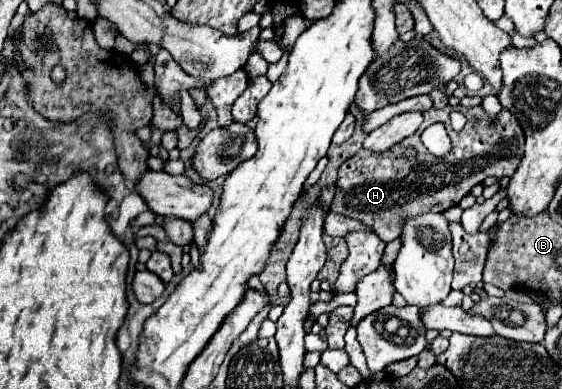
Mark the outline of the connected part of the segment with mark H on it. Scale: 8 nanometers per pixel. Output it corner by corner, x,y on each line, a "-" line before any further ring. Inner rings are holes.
447,106
443,110
431,108
423,116
425,120
421,124
421,130
395,144
387,152
375,154
369,150
359,150
353,158
341,164
331,212
361,220
371,226
383,242
391,242
399,236
399,228
403,228
403,220
407,220
407,216
419,216
423,212
445,212
447,208
459,204
459,200
467,196
469,190
475,184
481,184
485,178
511,176
519,160
523,158
523,128
507,110
499,114
495,126
489,124
489,118
481,106
-
451,110
461,110
467,116
467,124
459,132
455,132
449,124
-
431,122
443,122
451,136
453,148
443,158
431,156
421,142
421,132
-
405,146
413,146
417,150
417,160
407,160
403,156

